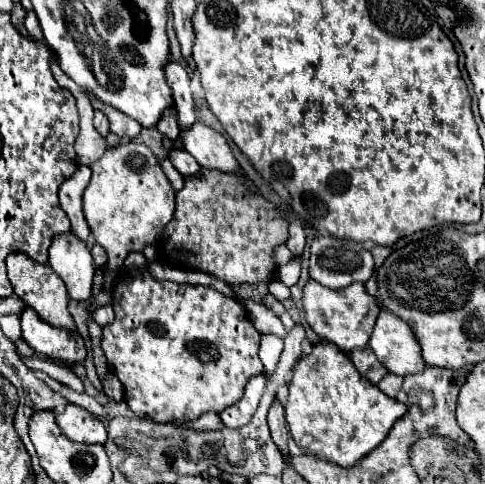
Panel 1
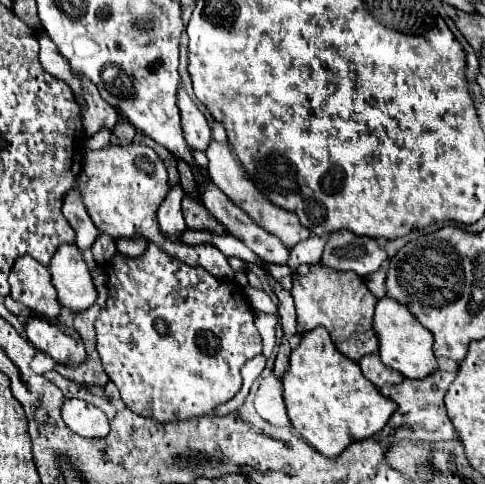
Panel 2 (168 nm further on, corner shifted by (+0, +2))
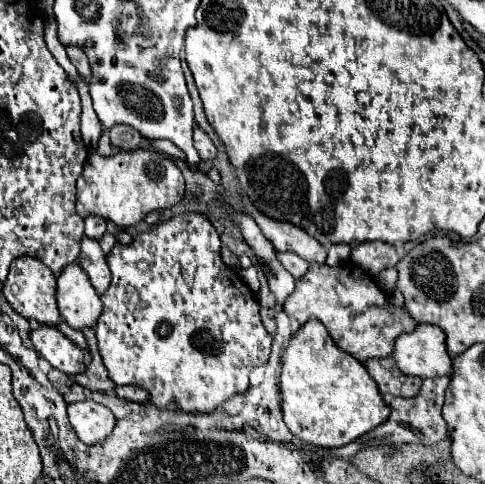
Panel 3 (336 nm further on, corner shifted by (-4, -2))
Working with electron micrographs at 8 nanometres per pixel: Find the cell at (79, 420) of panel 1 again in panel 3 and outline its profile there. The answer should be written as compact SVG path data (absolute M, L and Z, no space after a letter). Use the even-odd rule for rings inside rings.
M88 400L68 404L68 418L84 444L96 444L104 440L116 426L116 418L106 406Z

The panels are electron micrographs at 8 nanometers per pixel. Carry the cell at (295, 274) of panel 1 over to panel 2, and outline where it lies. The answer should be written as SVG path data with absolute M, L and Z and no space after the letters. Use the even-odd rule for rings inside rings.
M312 234L304 242L296 244L294 248L290 248L288 266L292 270L296 270L300 264L316 264L320 260L320 252L324 250L324 240L328 240L328 238L326 236Z

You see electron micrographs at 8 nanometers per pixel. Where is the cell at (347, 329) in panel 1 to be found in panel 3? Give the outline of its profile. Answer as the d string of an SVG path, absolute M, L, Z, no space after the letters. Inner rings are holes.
M310 264L308 272L296 280L294 292L286 298L284 312L296 316L300 324L306 324L310 318L318 318L334 342L360 362L390 356L396 336L412 332L412 328L418 326L406 306L388 304L386 294L378 288L374 278L356 264L336 266L336 270L328 264Z

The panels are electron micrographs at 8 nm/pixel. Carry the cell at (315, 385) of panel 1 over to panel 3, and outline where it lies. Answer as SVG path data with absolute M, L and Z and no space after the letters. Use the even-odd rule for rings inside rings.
M316 318L300 326L282 354L280 400L288 430L312 446L344 446L388 418L388 406L364 364L340 350Z

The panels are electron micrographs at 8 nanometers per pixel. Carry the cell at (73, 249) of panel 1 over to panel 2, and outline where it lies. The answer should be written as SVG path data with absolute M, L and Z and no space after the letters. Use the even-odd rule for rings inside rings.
M60 244L48 268L52 274L52 284L58 290L58 300L64 308L82 312L96 302L98 292L92 270L76 244Z

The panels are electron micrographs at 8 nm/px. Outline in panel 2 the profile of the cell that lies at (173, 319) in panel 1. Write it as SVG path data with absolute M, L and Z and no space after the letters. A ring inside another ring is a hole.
M148 244L146 252L138 258L126 258L122 254L116 254L114 260L110 260L106 264L106 286L108 286L108 302L106 302L106 310L100 312L98 320L96 320L96 350L102 358L104 370L108 374L108 378L116 384L116 388L120 390L120 398L122 402L136 414L144 416L144 418L154 418L158 422L176 422L176 420L190 420L190 418L198 418L204 414L212 414L212 410L218 404L224 404L228 400L232 400L238 390L242 388L242 376L240 370L242 366L252 360L254 356L260 354L260 334L256 332L254 326L254 312L248 306L248 302L242 296L242 288L236 282L228 282L228 280L218 280L212 274L208 274L204 268L192 268L176 258L170 258L168 254L164 254L160 248L156 248L156 244Z

